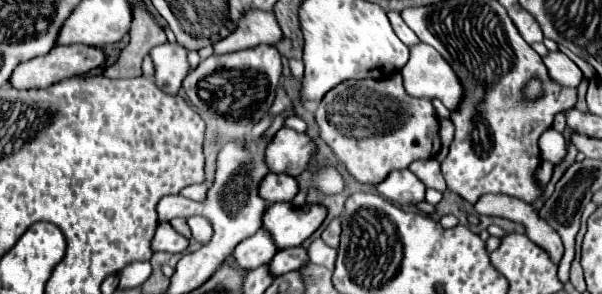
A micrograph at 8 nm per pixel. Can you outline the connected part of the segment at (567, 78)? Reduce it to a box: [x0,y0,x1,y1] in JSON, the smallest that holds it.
[542,51,584,87]

